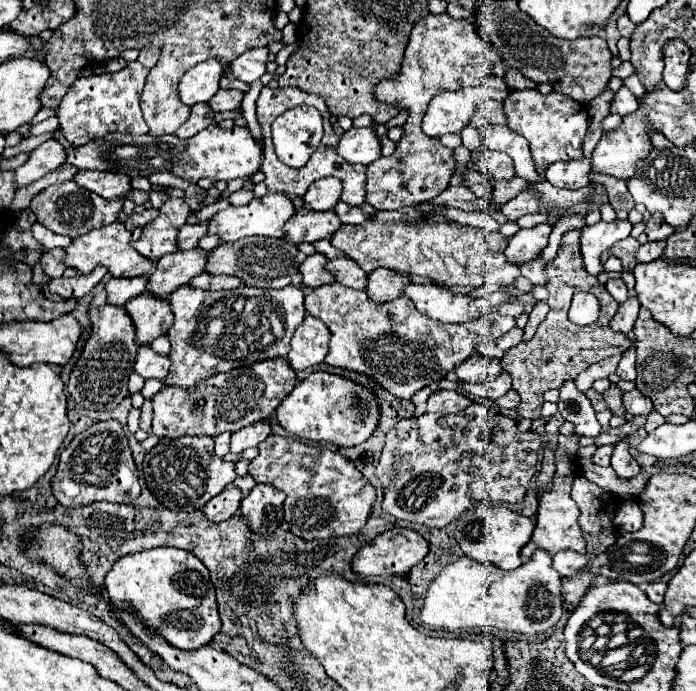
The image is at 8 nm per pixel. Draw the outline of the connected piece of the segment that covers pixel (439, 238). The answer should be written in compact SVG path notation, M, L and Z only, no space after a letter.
M428 219L424 223L378 223L364 221L356 225L344 225L332 235L336 249L344 251L350 259L358 261L364 271L386 267L392 271L422 275L444 287L454 285L492 285L496 289L512 287L520 277L520 269L506 263L504 249L508 239L500 233L488 233L484 229Z

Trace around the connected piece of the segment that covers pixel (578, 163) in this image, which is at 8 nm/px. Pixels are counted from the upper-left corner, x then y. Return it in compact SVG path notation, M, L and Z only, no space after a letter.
M572 159L558 161L546 169L546 179L562 189L580 189L590 185L590 159Z

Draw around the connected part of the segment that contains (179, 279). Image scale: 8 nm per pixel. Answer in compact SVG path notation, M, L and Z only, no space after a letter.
M200 247L164 255L148 275L148 291L158 299L166 299L174 289L186 285L194 275L204 273L204 265L206 251Z

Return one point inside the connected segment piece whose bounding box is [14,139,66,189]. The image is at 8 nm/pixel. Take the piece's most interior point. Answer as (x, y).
(49, 156)

